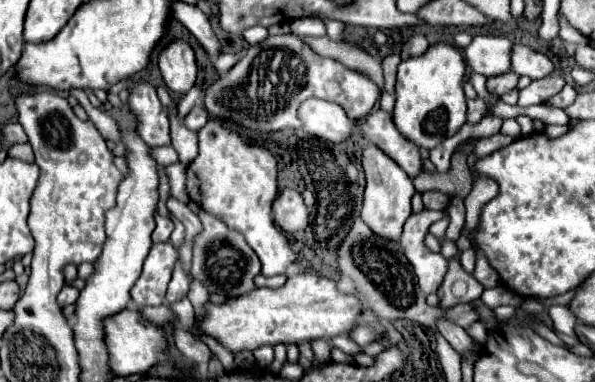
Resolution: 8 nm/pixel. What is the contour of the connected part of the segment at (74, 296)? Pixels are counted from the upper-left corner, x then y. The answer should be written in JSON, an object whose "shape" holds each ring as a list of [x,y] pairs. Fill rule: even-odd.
{"shape":[[[64,286],[62,290],[60,290],[60,294],[58,294],[58,304],[64,308],[64,306],[68,306],[68,304],[74,304],[76,300],[78,300],[78,290],[76,288],[72,288],[72,286]]]}

